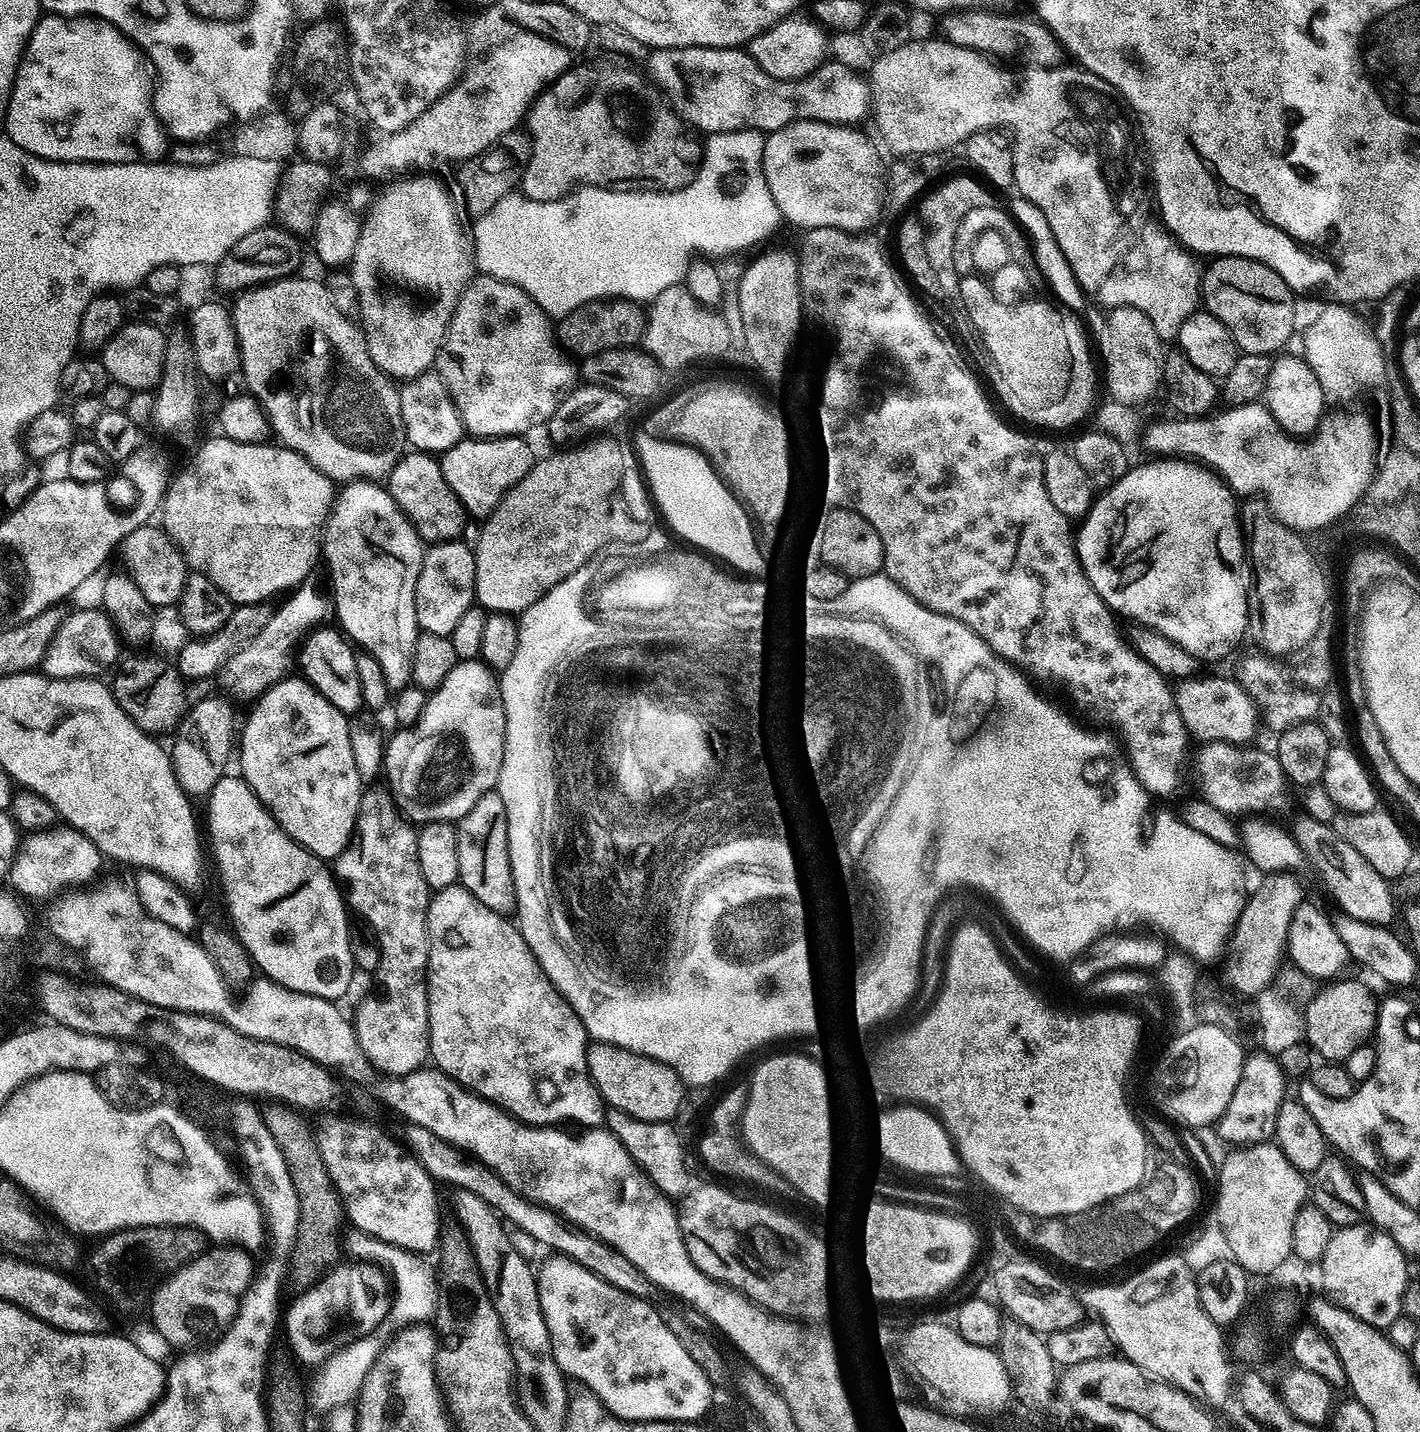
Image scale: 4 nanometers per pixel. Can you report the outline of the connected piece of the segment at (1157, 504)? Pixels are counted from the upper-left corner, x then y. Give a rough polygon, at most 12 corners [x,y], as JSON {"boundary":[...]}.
{"boundary":[[1152,458],[1078,528],[1108,607],[1201,662],[1248,632],[1237,493]]}

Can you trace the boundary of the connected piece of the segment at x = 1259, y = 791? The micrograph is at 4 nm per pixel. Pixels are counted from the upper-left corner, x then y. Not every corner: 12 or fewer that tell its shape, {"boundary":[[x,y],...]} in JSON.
{"boundary":[[1205,741],[1200,794],[1229,816],[1283,806],[1277,753]]}

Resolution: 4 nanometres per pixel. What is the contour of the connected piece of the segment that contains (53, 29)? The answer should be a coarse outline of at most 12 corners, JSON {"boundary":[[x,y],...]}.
{"boundary":[[41,15],[3,131],[47,160],[160,162],[149,61]]}

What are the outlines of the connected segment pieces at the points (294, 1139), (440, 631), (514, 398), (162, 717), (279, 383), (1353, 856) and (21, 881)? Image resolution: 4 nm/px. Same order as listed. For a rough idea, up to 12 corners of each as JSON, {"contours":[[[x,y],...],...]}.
{"contours":[[[297,1109],[261,1111],[299,1198],[300,1246],[281,1291],[295,1298],[339,1259],[341,1202]],[[433,544],[416,575],[420,632],[451,637],[476,599],[474,552]],[[480,274],[434,368],[472,438],[554,415],[574,364],[530,294]],[[135,663],[110,684],[118,706],[149,734],[184,719],[175,663]],[[330,288],[235,297],[247,391],[333,482],[406,452],[400,389]],[[1305,812],[1292,837],[1338,908],[1391,925],[1391,883]],[[67,826],[29,831],[6,880],[51,899],[100,876],[102,857]]]}

